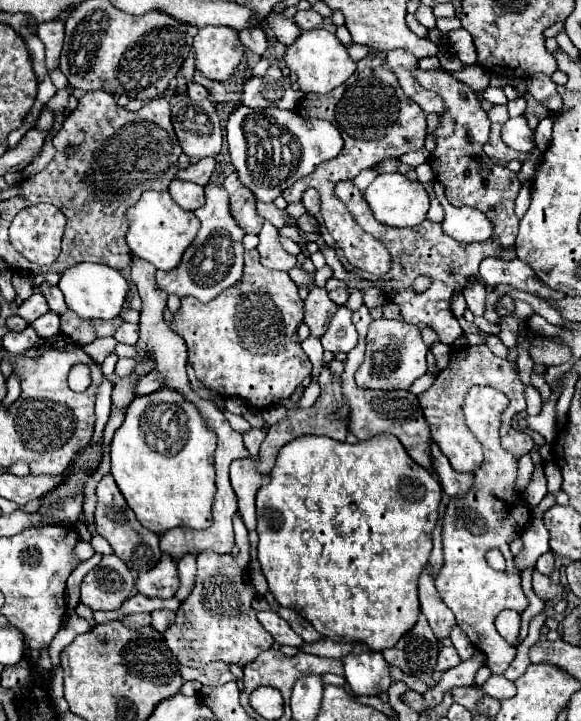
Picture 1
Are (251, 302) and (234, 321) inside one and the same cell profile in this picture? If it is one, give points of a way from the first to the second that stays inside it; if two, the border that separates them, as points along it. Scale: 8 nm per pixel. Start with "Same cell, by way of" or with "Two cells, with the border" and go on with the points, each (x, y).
Same cell, by way of (239, 310)

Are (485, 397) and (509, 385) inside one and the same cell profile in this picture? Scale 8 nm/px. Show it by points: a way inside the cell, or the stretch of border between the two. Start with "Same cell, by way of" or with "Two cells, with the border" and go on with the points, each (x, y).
Two cells, with the border (465, 416), (463, 408), (466, 395), (470, 392), (471, 388), (485, 385), (499, 390), (508, 398), (508, 406), (501, 414), (501, 421)

